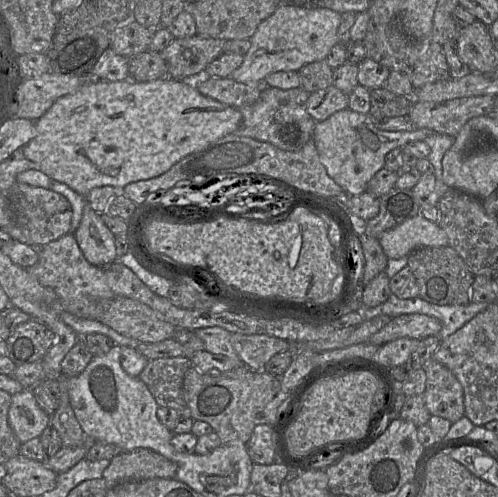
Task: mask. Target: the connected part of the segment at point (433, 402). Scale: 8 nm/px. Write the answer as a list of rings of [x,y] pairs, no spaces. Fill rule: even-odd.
[[[429,360],[422,367],[426,372],[425,405],[431,415],[454,423],[465,416],[463,387],[443,364]]]

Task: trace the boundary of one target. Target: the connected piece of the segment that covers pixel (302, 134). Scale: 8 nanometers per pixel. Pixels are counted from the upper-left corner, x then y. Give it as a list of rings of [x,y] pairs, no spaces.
[[[264,87],[253,104],[239,108],[243,120],[234,133],[269,142],[284,151],[297,151],[313,138],[316,125],[316,121],[307,110],[308,99],[309,93],[302,87],[288,90]]]

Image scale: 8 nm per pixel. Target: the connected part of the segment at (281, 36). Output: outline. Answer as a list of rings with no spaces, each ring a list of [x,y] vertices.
[[[282,3],[259,24],[250,38],[251,47],[244,55],[242,64],[230,77],[247,85],[261,85],[271,73],[299,71],[306,64],[324,60],[338,43],[340,22],[340,13],[320,5],[297,7]]]

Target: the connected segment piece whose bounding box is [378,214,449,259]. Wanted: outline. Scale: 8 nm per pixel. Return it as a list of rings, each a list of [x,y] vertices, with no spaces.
[[[421,214],[384,231],[378,240],[384,253],[391,259],[408,256],[412,251],[422,247],[449,245],[446,232],[437,223]]]

